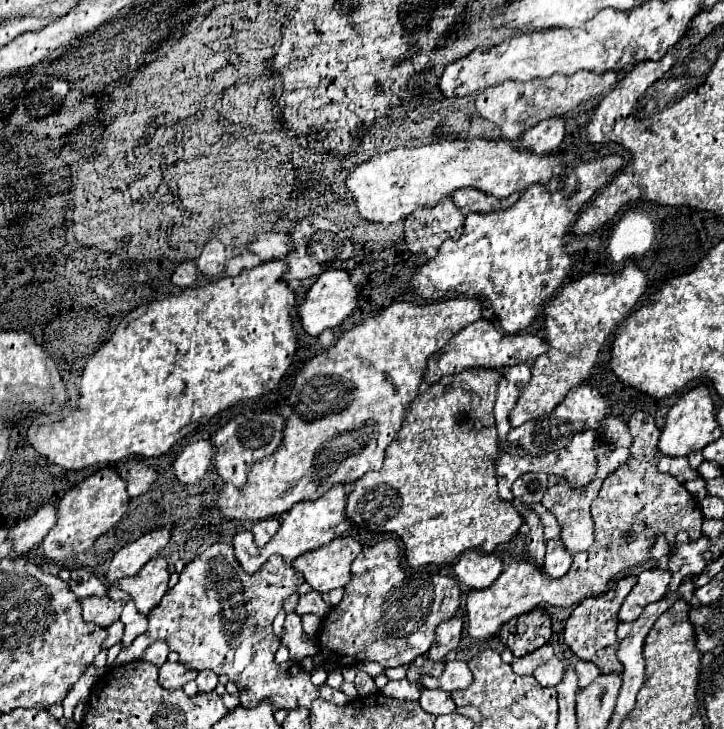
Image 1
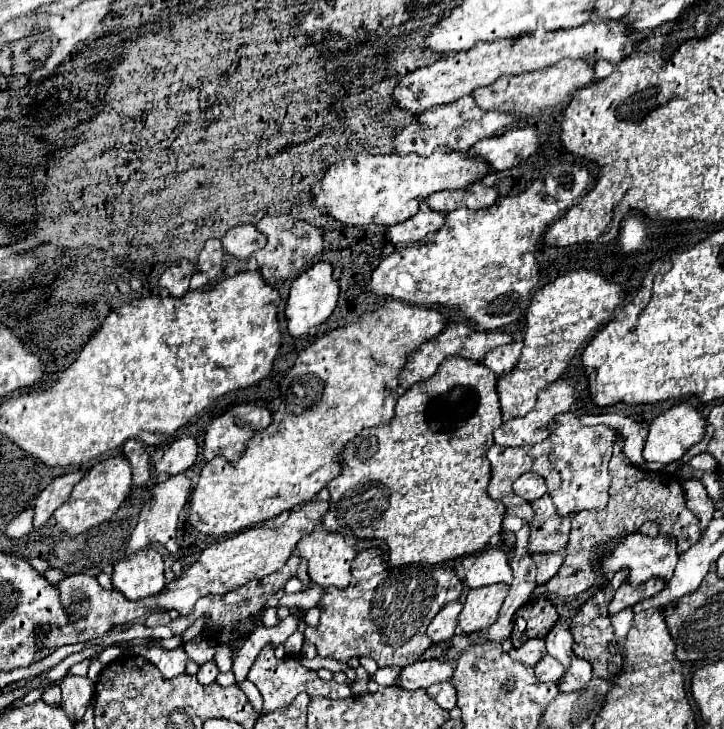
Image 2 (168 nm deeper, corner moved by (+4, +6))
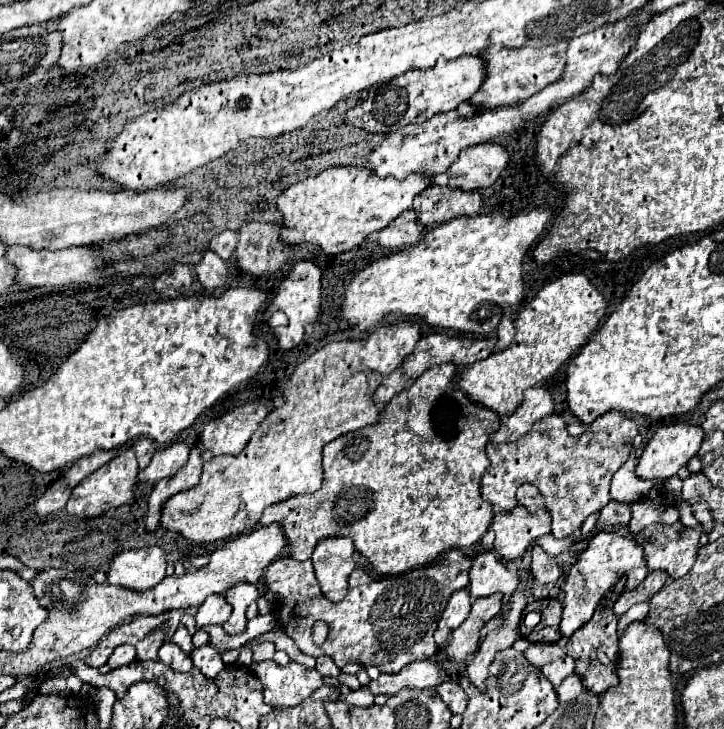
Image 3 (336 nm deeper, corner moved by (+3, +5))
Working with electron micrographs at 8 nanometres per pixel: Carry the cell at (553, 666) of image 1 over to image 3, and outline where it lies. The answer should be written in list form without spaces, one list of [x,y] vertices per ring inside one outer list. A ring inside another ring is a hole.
[[[562,656],[560,660],[554,660],[554,662],[546,664],[546,666],[542,666],[540,670],[542,670],[542,674],[552,682],[552,686],[558,688],[560,682],[562,682],[566,676],[574,674],[574,658]]]

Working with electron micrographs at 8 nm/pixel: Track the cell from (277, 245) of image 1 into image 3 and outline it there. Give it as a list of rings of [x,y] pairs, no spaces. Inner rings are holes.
[[[224,230],[218,236],[214,236],[208,244],[208,250],[216,252],[222,260],[228,260],[232,256],[232,248],[236,246],[236,232]]]

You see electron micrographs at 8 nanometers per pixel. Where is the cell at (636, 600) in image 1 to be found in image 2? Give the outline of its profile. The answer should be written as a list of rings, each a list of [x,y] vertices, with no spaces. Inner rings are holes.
[[[649,579],[647,583],[643,585],[637,585],[637,587],[631,587],[627,581],[617,589],[613,601],[609,603],[609,615],[615,615],[619,613],[621,609],[627,609],[627,607],[633,607],[635,603],[647,599],[647,597],[653,597],[655,593],[659,593],[661,589],[665,587],[665,581],[663,579]]]

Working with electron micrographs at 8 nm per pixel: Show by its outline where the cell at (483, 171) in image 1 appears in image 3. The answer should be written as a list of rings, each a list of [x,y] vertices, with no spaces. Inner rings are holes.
[[[348,166],[330,168],[314,178],[306,178],[284,190],[276,206],[282,214],[282,244],[314,244],[326,254],[342,254],[358,246],[368,234],[386,228],[400,212],[412,206],[414,196],[418,196],[430,178],[424,174],[408,176],[404,180],[380,180],[370,168]]]

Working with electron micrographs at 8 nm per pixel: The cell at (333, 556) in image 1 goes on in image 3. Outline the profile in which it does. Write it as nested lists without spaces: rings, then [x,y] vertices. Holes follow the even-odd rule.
[[[324,538],[312,556],[316,578],[322,594],[330,602],[340,602],[346,596],[348,576],[356,568],[354,544],[348,538]]]

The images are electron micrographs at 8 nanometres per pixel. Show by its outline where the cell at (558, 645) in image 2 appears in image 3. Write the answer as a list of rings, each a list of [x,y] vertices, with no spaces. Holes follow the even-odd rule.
[[[598,530],[596,534],[590,536],[588,546],[578,554],[578,560],[572,564],[568,578],[564,582],[564,610],[562,610],[562,620],[560,620],[560,632],[562,632],[562,644],[582,626],[592,618],[592,612],[596,604],[604,598],[608,588],[622,576],[626,576],[626,588],[638,588],[638,584],[646,578],[648,568],[644,560],[642,548],[624,534],[618,532],[606,532]]]

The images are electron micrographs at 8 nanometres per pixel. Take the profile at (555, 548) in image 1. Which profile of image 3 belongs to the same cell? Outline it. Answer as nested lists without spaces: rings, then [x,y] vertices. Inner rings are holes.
[[[540,546],[532,550],[532,594],[534,598],[548,598],[560,578],[560,568],[552,556],[548,556]]]

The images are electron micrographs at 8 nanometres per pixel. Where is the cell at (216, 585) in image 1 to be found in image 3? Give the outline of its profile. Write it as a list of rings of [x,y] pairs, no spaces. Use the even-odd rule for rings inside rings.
[[[272,660],[258,662],[254,666],[254,672],[264,684],[264,700],[274,708],[296,706],[320,686],[338,686],[336,678],[320,676],[320,672],[296,662],[290,662],[286,666],[278,666]]]

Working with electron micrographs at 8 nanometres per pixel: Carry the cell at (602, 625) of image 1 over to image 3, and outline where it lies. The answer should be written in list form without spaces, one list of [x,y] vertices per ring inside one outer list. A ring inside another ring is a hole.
[[[618,580],[612,586],[612,590],[608,590],[608,594],[598,602],[590,622],[586,622],[582,628],[578,628],[566,644],[566,654],[576,660],[576,674],[582,678],[584,688],[592,694],[602,694],[604,690],[608,690],[610,686],[614,686],[618,682],[618,676],[616,676],[616,664],[618,664],[616,624],[618,624],[618,616],[612,612],[612,606],[622,590],[624,590],[624,580]]]

